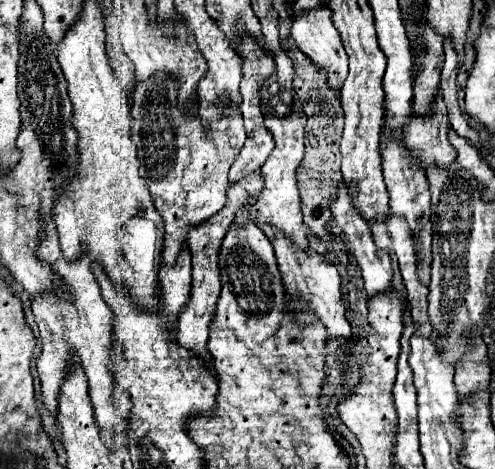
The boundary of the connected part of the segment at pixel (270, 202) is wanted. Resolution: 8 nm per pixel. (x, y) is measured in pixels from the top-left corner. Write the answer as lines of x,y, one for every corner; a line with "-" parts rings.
292,104
290,114
286,116
272,116
266,118
266,126
272,130
274,134
274,150
270,152
268,160
262,166
262,174
264,174
264,188
262,192
256,196
256,200
252,204
246,204
242,210
242,218
238,218
238,224
246,224
246,222
268,222
274,224
278,228
282,228
286,232
286,236
290,240
294,240
294,244
306,246
308,238
306,238
306,228
302,222
302,212
300,212
300,196
298,196
298,188
296,188
296,168
300,166
300,160
304,158
304,126
306,126
306,116
302,112
302,104

